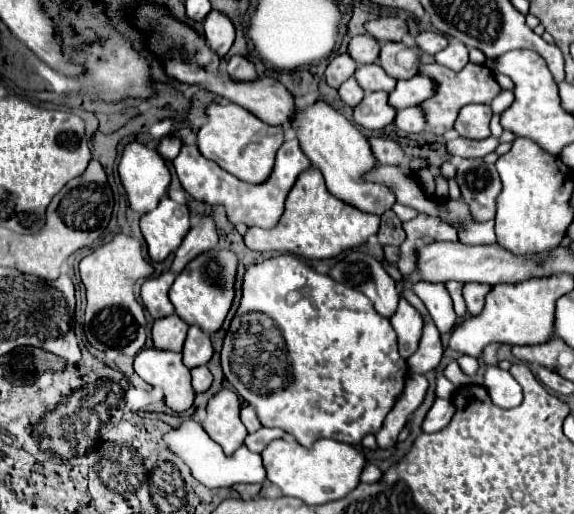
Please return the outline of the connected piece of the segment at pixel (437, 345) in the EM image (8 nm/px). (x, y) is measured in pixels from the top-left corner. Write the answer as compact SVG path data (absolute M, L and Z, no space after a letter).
M407 287L405 289L405 299L421 313L423 317L423 335L421 335L421 341L419 341L419 349L407 359L407 365L411 371L415 373L427 373L431 369L435 369L443 357L443 345L441 345L441 339L439 339L439 331L431 319L431 315L427 313L425 305L415 297L415 293Z

